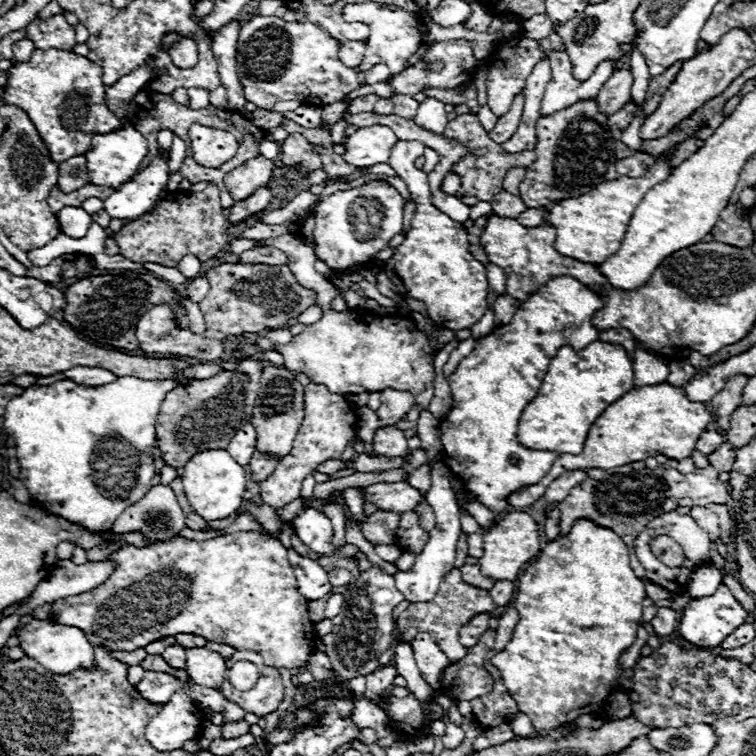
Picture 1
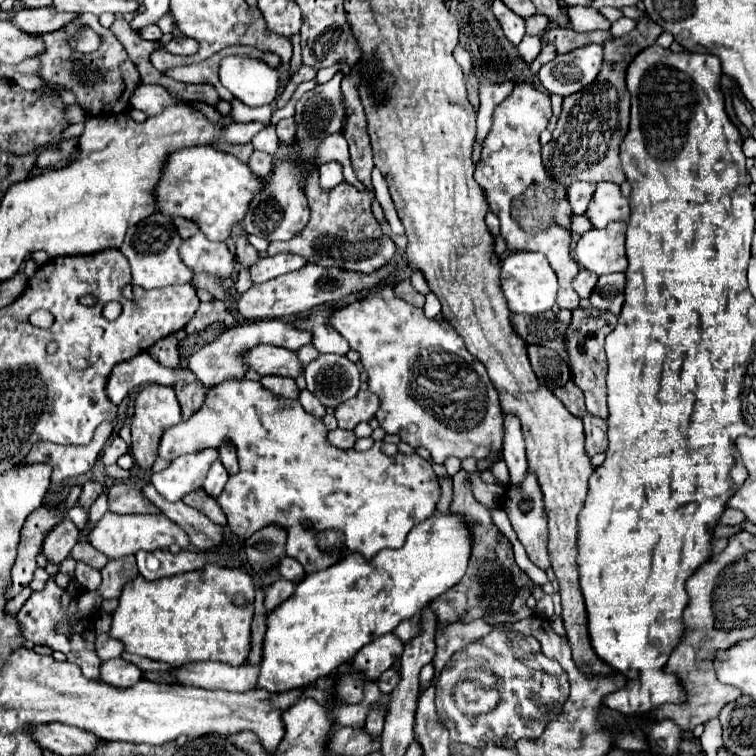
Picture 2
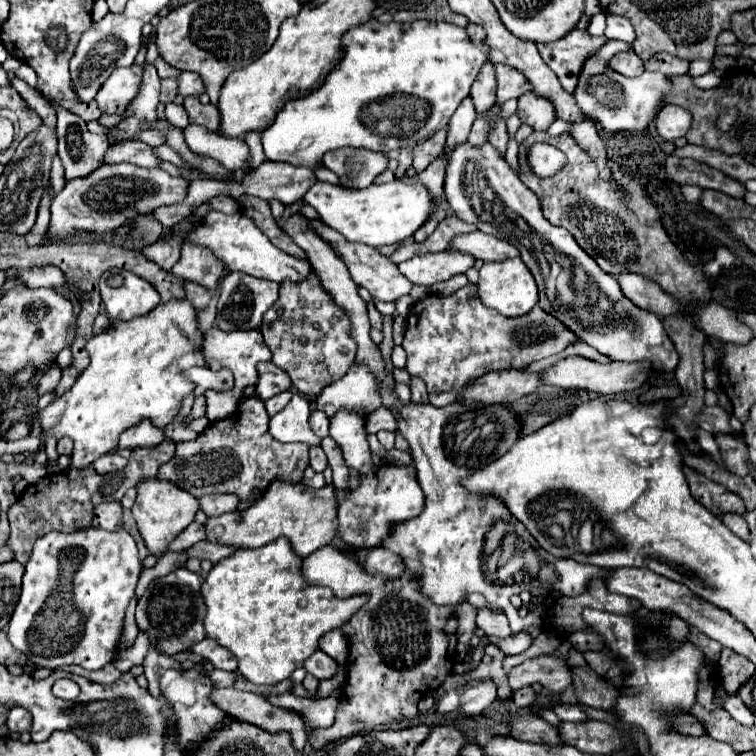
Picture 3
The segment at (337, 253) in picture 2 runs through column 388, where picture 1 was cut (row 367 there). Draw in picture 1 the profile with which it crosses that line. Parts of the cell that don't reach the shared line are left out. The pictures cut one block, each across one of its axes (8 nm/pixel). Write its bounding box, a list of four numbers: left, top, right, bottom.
[156,358,260,468]

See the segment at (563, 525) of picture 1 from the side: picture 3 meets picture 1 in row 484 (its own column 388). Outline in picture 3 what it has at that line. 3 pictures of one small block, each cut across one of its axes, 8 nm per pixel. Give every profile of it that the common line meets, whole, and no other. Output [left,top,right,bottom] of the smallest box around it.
[302,546,456,752]

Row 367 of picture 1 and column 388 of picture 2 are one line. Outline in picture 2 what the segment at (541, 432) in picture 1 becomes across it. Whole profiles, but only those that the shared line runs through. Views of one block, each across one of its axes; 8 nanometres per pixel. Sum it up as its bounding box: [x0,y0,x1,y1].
[258,512,470,692]

